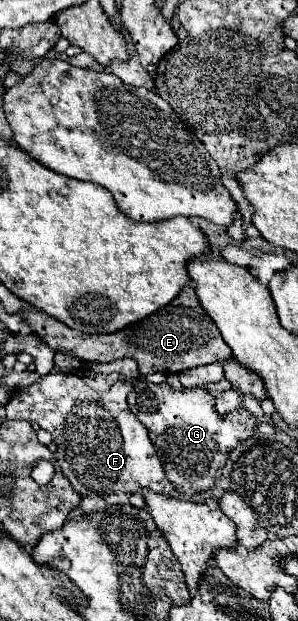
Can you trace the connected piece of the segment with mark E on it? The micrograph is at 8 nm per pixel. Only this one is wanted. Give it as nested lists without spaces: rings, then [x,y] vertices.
[[[188,284],[180,296],[158,310],[156,314],[120,330],[114,334],[84,334],[76,332],[56,318],[30,308],[26,312],[20,312],[24,320],[30,324],[32,332],[40,336],[52,350],[64,348],[64,350],[74,350],[78,358],[86,362],[112,362],[118,358],[134,358],[140,366],[140,374],[154,374],[154,372],[164,372],[164,374],[178,374],[196,366],[212,364],[212,362],[226,362],[232,358],[230,346],[222,340],[220,330],[212,322],[212,318],[206,314],[206,310],[200,306],[196,290],[192,284]]]

